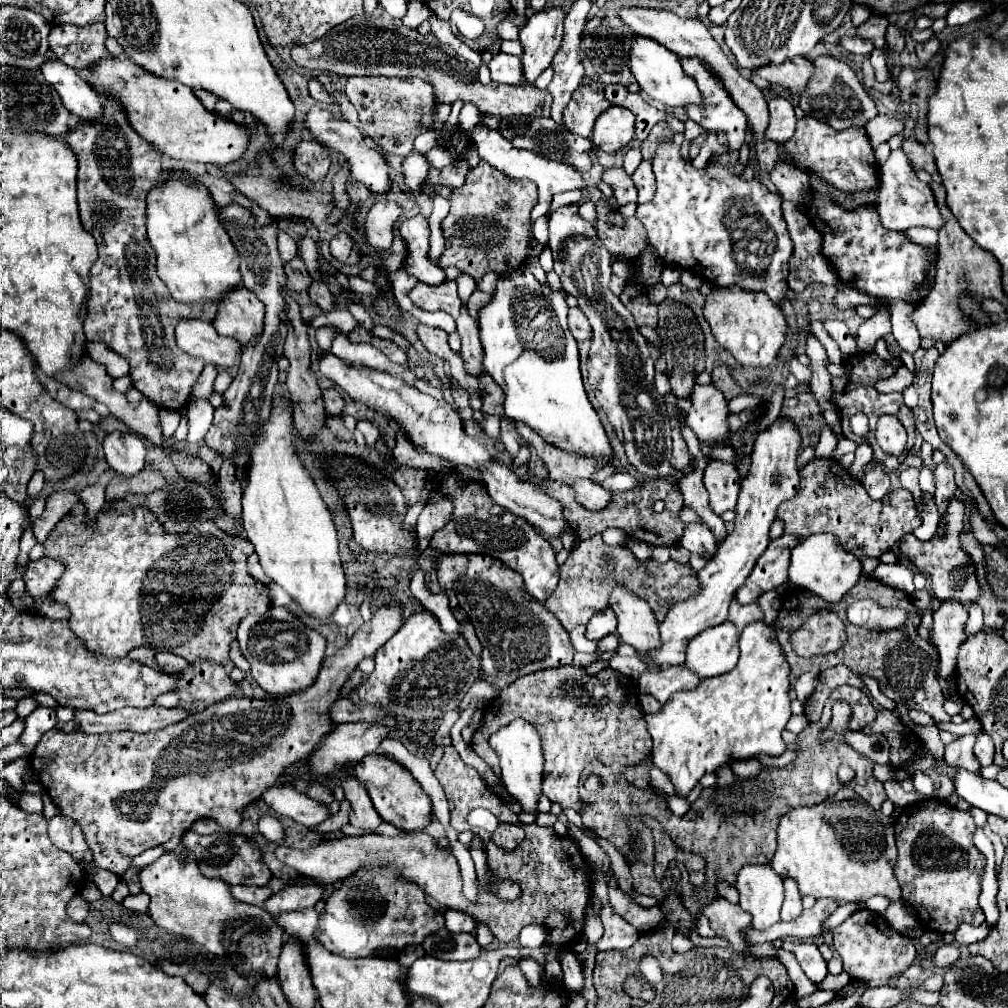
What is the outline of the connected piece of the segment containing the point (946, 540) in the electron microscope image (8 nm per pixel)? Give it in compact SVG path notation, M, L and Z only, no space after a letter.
M953 499L949 503L947 513L943 515L943 519L945 519L945 533L947 533L943 539L939 539L939 535L935 535L927 543L919 541L915 535L905 535L901 539L901 553L903 553L903 557L907 557L925 577L931 579L933 595L939 601L957 599L959 603L973 603L981 595L981 587L977 583L975 569L973 569L969 557L965 555L965 551L959 545L959 533L963 531L963 511L965 511L965 505L961 501Z

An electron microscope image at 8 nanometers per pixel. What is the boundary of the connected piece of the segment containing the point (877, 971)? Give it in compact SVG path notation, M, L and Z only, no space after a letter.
M869 909L857 911L849 919L845 919L839 927L833 929L833 947L841 955L845 971L851 977L871 981L873 987L887 985L891 979L901 977L905 969L911 967L917 953L915 943L907 935L891 929L883 921L883 915L873 913Z

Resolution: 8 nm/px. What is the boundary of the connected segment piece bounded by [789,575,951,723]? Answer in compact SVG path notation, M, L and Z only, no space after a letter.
M861 575L855 591L857 599L873 599L885 607L903 607L907 611L907 623L899 629L893 631L885 631L885 633L871 633L863 627L853 627L851 623L847 623L847 637L849 641L835 653L829 655L821 655L821 657L813 657L813 659L797 659L797 661L789 661L791 665L791 673L795 677L811 671L815 675L819 675L821 671L835 667L839 663L847 665L849 669L853 669L855 673L867 675L877 679L881 691L897 701L899 705L905 705L907 709L917 709L917 711L925 711L929 713L937 723L949 723L951 717L945 713L943 709L943 689L939 685L939 651L935 649L935 645L931 641L925 641L917 635L917 627L921 625L921 617L917 615L915 605L911 603L911 597L905 591L893 589L889 585L879 583L873 577L865 577Z

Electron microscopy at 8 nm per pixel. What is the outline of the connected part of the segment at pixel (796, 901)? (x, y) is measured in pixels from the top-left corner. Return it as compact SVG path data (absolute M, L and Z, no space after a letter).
M785 879L785 901L783 901L783 909L781 909L781 921L793 921L799 917L801 911L803 911L803 907L801 907L799 889L797 889L795 881Z

